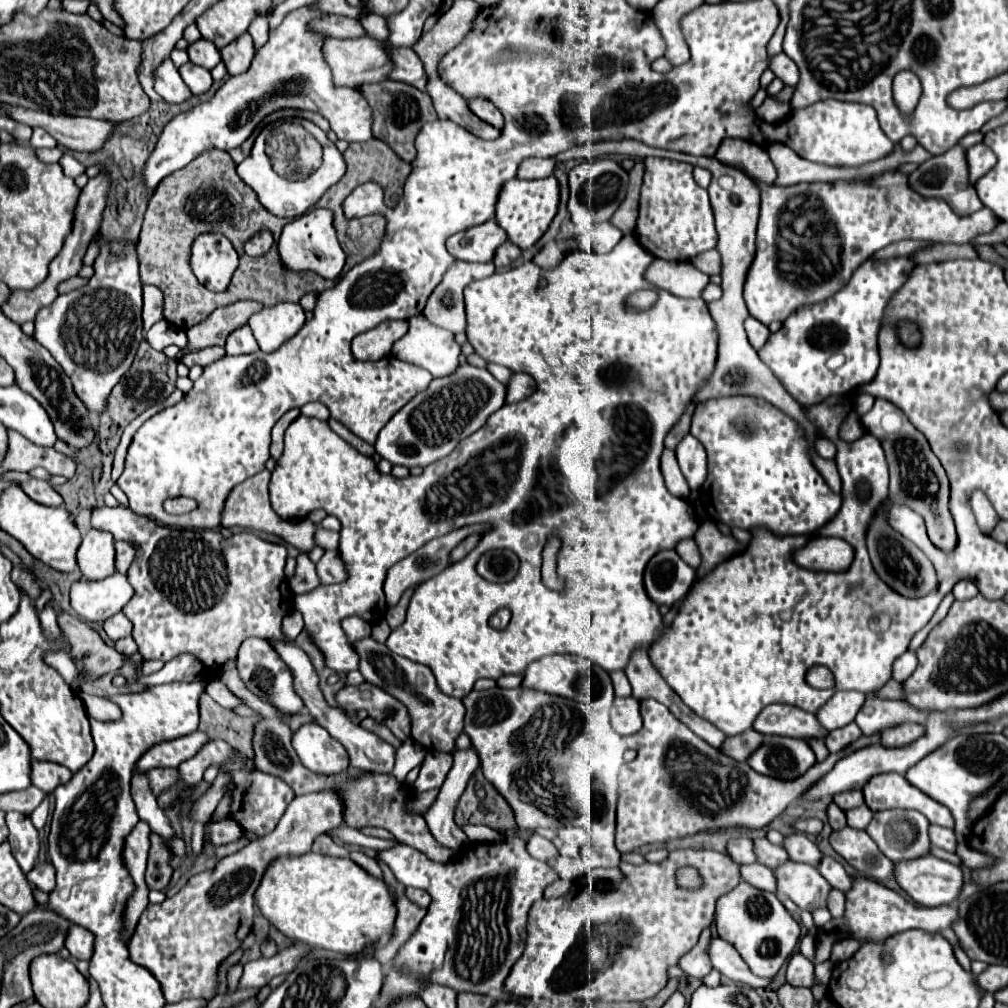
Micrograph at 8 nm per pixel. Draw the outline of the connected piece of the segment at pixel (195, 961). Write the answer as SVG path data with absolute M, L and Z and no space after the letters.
M333 792L297 796L273 832L219 860L213 872L207 870L193 876L163 904L149 904L145 908L129 942L129 952L133 962L147 966L159 978L167 1002L181 1002L185 998L209 1000L215 996L217 968L251 932L255 890L271 862L279 856L307 854L319 834L343 822L341 812L341 800Z

